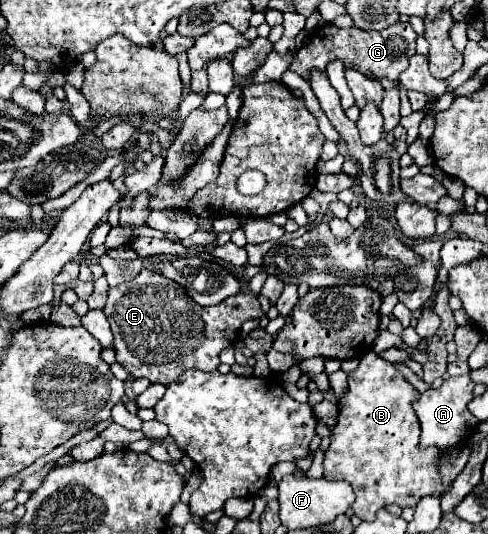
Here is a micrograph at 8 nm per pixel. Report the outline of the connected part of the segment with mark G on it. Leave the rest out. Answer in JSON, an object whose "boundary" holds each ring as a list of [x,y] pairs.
{"boundary":[[[397,22],[395,26],[389,26],[381,32],[363,32],[359,28],[337,28],[333,24],[325,24],[325,26],[319,26],[313,32],[311,42],[295,54],[289,70],[305,78],[309,70],[313,68],[325,70],[325,66],[331,60],[341,58],[345,66],[355,66],[355,70],[363,72],[369,78],[387,76],[389,80],[397,80],[401,70],[405,70],[409,58],[415,54],[415,40],[417,40],[415,30],[411,28],[411,24],[403,24],[403,22]]]}

